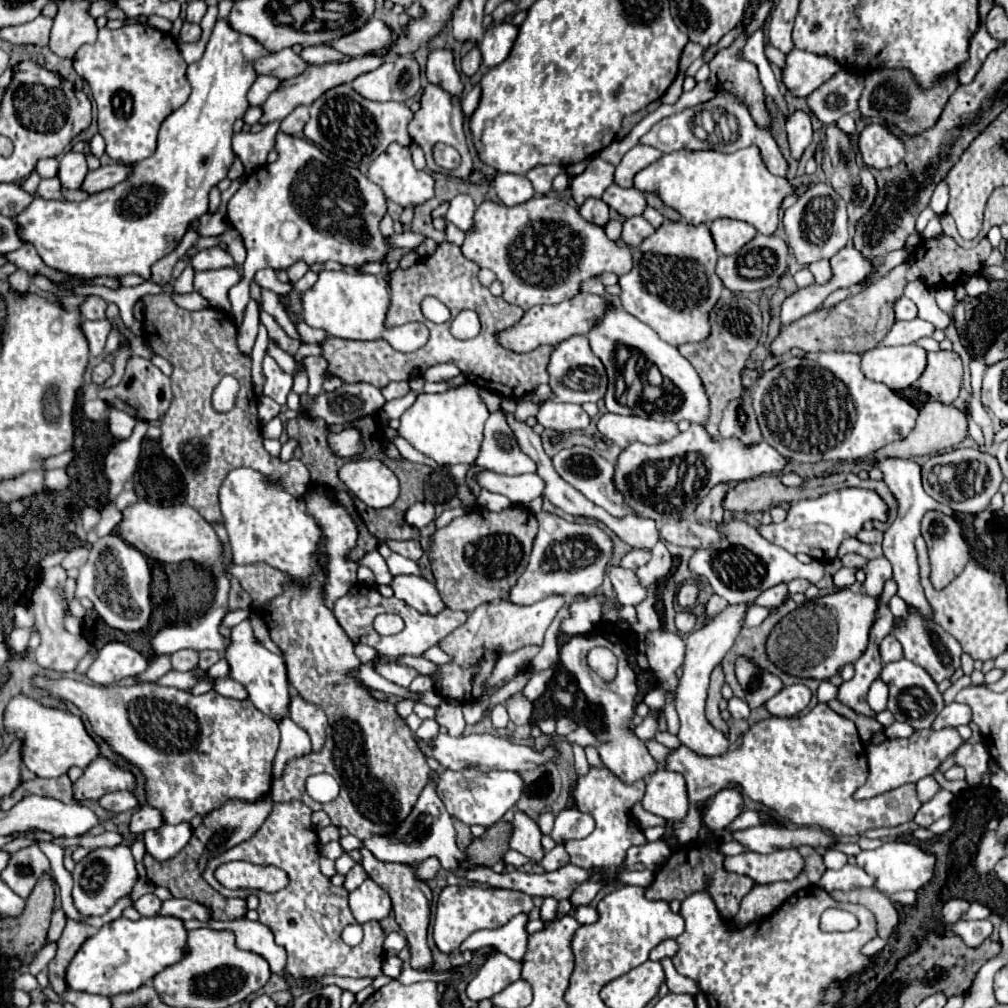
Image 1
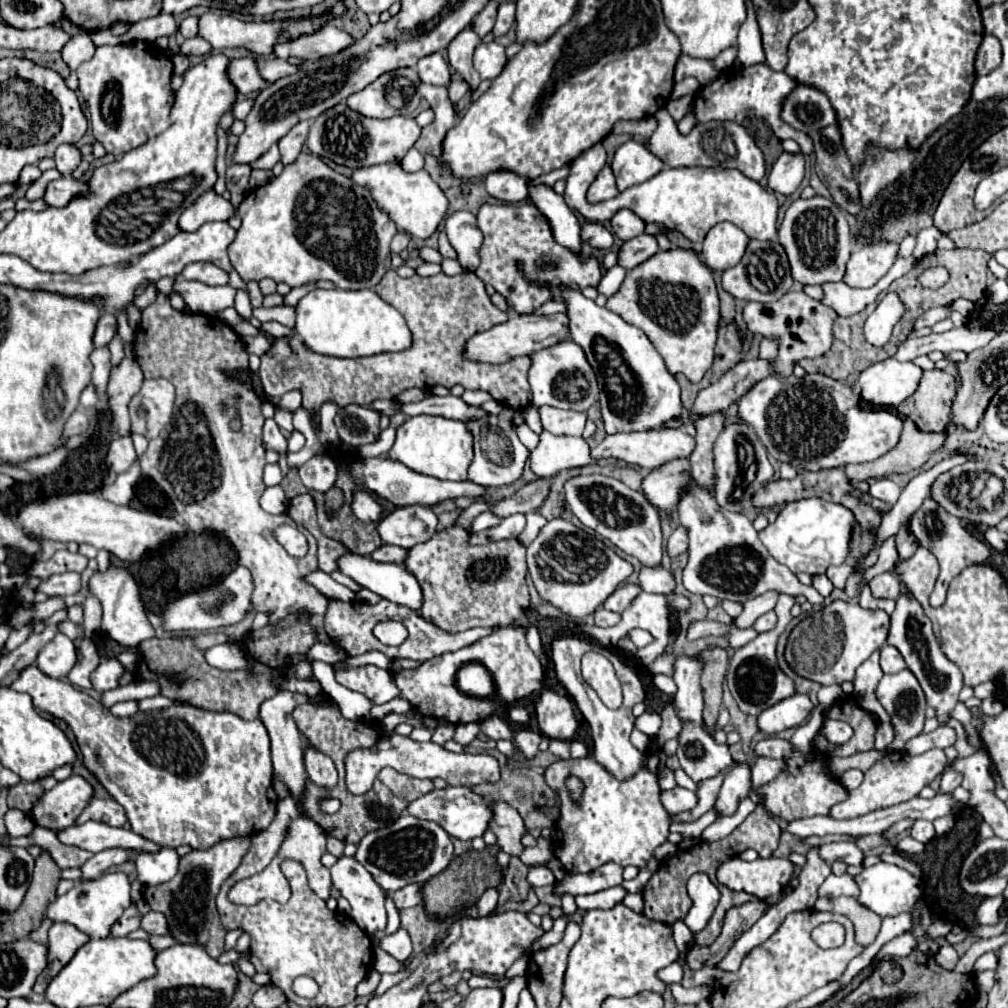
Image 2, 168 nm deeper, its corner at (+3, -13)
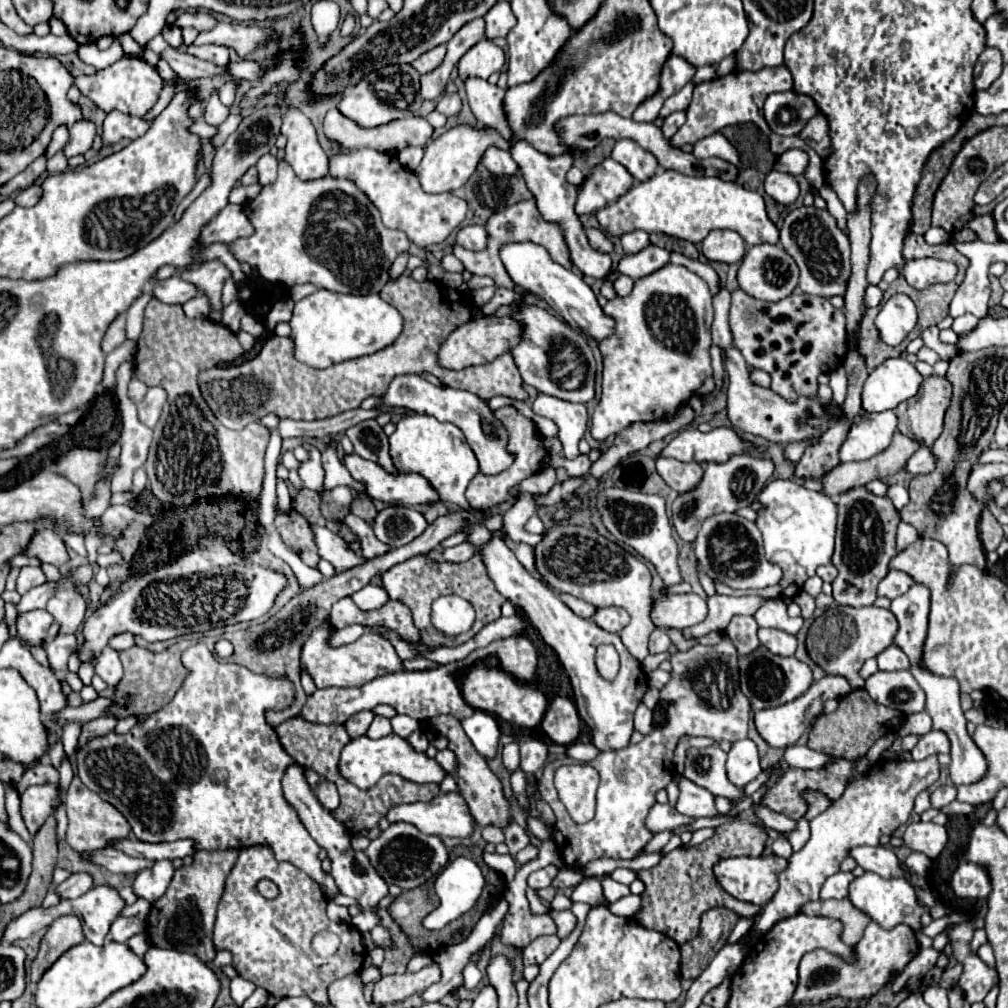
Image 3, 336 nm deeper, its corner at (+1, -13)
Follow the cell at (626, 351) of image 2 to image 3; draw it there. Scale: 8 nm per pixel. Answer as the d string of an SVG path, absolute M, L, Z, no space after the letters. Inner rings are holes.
M512 242L512 244L506 244L500 248L500 258L506 266L506 272L518 286L544 298L548 302L548 306L552 310L556 310L562 316L562 320L568 322L572 328L584 332L586 336L592 336L594 340L600 340L600 338L606 338L608 334L612 334L614 322L612 322L612 318L608 318L602 312L590 286L582 280L582 276L578 276L572 270L564 268L562 264L554 262L544 246L534 244L534 242Z

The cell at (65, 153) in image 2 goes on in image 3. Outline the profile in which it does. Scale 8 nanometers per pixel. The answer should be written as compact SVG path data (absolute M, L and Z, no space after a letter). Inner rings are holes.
M78 120L74 122L74 126L70 128L70 140L68 144L64 146L64 152L66 156L76 156L76 154L84 154L86 150L92 148L92 140L96 136L96 126L92 120Z

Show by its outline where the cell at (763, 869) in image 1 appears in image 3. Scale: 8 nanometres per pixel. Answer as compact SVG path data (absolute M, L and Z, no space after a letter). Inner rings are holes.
M774 854L758 858L726 858L714 866L718 884L736 900L764 906L776 894L776 878L788 862Z

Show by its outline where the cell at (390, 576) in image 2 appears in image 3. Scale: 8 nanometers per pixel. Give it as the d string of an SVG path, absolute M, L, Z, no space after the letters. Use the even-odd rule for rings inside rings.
M312 524L310 528L312 528L314 540L316 540L320 558L328 560L336 568L336 572L344 572L344 570L350 570L352 566L356 566L360 562L366 562L364 558L360 558L358 554L354 554L346 546L346 542L340 536L336 536L334 532L330 532L328 528L316 526L316 524Z

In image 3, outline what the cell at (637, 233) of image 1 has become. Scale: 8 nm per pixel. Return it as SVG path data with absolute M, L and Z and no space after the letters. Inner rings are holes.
M650 244L648 250L642 250L640 254L624 256L624 260L618 264L618 272L630 276L632 280L638 280L664 268L668 262L670 262L670 252Z

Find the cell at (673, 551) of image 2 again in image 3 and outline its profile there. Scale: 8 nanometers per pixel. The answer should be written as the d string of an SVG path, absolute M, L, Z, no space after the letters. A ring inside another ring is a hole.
M750 454L730 458L724 464L708 464L698 486L678 494L672 504L672 522L678 536L684 542L692 542L704 518L718 512L736 512L738 508L750 506L756 500L756 494L760 494L760 490L770 480L772 472L774 472L774 464L768 458L756 458Z

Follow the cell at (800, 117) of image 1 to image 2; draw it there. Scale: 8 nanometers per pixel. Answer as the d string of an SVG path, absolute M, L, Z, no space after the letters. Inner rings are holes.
M782 152L782 156L776 160L776 164L768 174L768 186L774 192L788 196L800 186L802 178L804 178L804 154Z

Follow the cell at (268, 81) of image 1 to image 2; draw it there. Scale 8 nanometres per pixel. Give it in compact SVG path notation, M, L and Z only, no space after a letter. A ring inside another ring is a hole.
M246 98L246 100L238 102L238 104L234 106L234 118L244 120L244 118L248 116L248 112L252 110L252 106L254 106L254 100L252 100L252 98Z

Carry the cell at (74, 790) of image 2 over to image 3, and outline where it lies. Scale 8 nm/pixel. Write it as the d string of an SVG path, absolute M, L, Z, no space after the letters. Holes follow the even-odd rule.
M42 784L42 786L30 786L20 796L20 814L30 834L36 834L36 830L44 824L44 818L56 810L60 802L58 786L54 784Z

